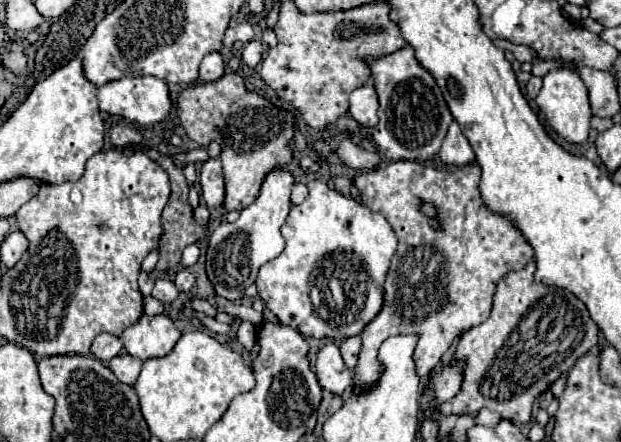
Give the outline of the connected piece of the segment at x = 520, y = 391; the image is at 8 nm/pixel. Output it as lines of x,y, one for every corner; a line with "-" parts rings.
530,261
520,271
510,271
496,287
490,317
460,337
452,357
464,357
464,385
456,397
436,405
440,415
476,417
480,409
490,409
502,419
528,423
532,417
534,399
540,397
562,373
572,369
572,365
576,365
576,361
598,343
598,325
590,319
586,305
570,291
536,283
534,271
534,261

